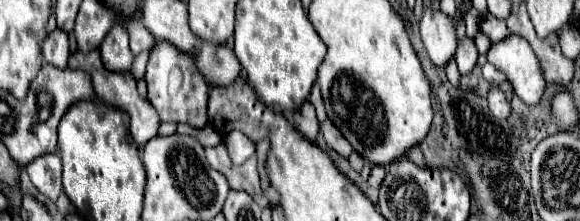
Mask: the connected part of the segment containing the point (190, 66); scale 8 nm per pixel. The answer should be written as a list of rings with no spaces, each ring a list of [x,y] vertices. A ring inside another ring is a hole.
[[[159,41],[149,55],[145,81],[149,89],[149,103],[159,113],[161,121],[187,123],[191,127],[203,127],[207,123],[209,85],[205,83],[203,75],[197,71],[193,57],[181,53],[169,41]]]

